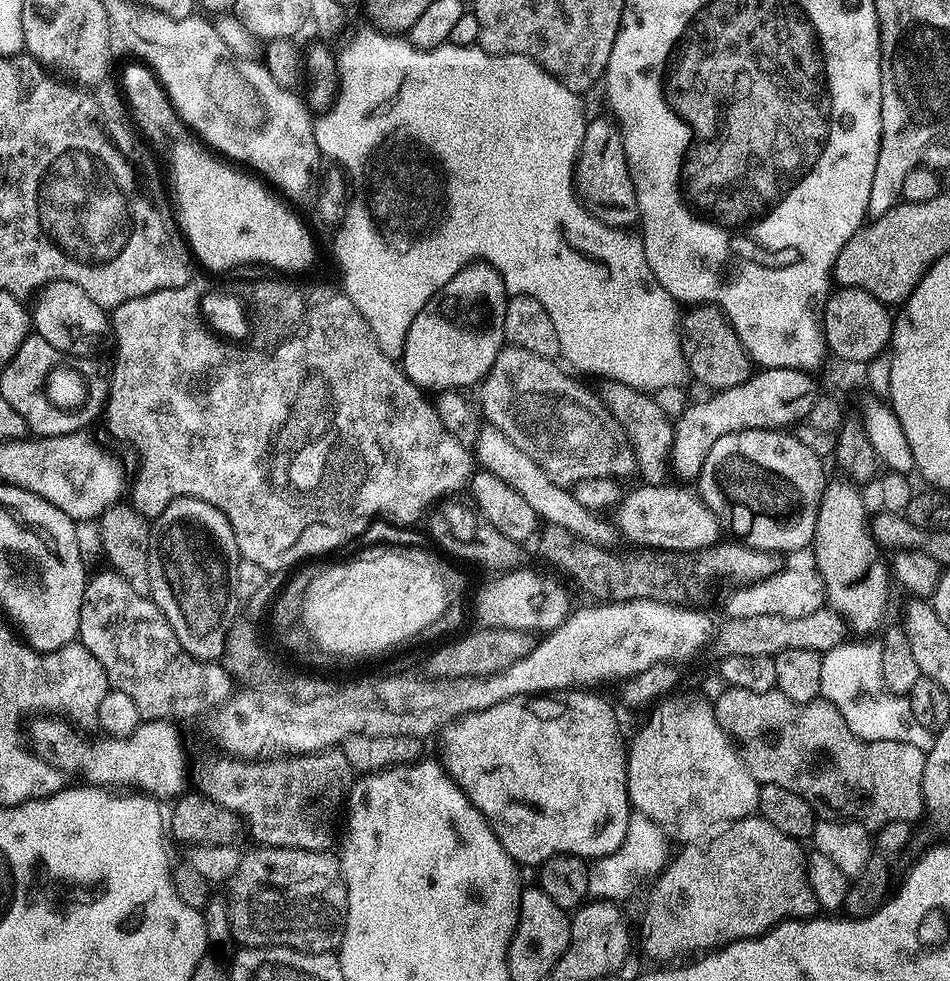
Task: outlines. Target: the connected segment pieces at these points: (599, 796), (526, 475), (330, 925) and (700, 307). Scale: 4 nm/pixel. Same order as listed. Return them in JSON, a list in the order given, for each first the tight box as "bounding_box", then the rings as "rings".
[{"bounding_box":[439,690,630,866],"rings":[[[561,690],[535,696],[515,696],[506,702],[498,702],[484,710],[467,712],[444,724],[439,733],[440,756],[439,763],[444,765],[445,772],[459,788],[470,798],[470,802],[488,819],[492,825],[498,842],[510,854],[517,865],[539,866],[546,858],[565,852],[571,856],[595,858],[608,855],[624,841],[628,829],[630,801],[628,799],[628,761],[626,759],[626,736],[620,733],[620,720],[616,712],[600,696],[595,696],[592,690]]]},{"bounding_box":[474,426,614,546],"rings":[[[484,426],[476,432],[474,460],[483,471],[494,474],[494,478],[502,478],[506,486],[522,494],[522,498],[526,498],[526,503],[534,506],[534,510],[544,524],[562,526],[570,530],[570,534],[574,534],[578,539],[589,540],[590,543],[601,546],[607,545],[608,539],[614,536],[614,528],[609,521],[607,524],[606,521],[599,520],[602,518],[586,506],[582,506],[582,502],[578,502],[578,498],[574,498],[572,491],[565,485],[553,482],[544,473],[542,466],[538,466],[538,462],[530,458],[530,454],[522,454],[522,450],[518,450],[518,446],[514,446],[514,442],[510,442],[510,438],[502,434],[502,430]]]},{"bounding_box":[226,847,348,953],"rings":[[[253,847],[253,852],[245,851],[240,858],[240,865],[232,879],[227,881],[226,899],[228,913],[232,919],[232,940],[245,948],[267,948],[279,946],[281,948],[296,948],[299,952],[326,952],[335,953],[339,949],[344,937],[344,920],[348,917],[348,891],[344,885],[344,875],[340,869],[339,859],[331,851],[315,852],[314,850],[298,850],[297,848],[265,848]]]},{"bounding_box":[680,304,754,392],"rings":[[[698,304],[689,307],[683,313],[680,325],[680,345],[688,363],[689,377],[700,384],[705,384],[708,390],[721,392],[730,386],[742,386],[751,378],[754,371],[754,361],[742,346],[734,326],[728,321],[728,316],[715,304]]]}]

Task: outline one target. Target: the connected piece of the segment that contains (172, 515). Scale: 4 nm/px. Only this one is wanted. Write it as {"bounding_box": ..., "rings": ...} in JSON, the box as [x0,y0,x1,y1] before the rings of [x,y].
{"bounding_box":[148,496,238,661],"rings":[[[183,496],[177,500],[171,500],[166,506],[166,510],[162,510],[162,514],[158,514],[151,521],[150,535],[148,537],[148,553],[150,554],[150,599],[156,603],[158,610],[162,610],[166,622],[170,622],[170,626],[174,630],[178,642],[195,660],[219,661],[224,652],[224,634],[226,631],[225,625],[223,623],[220,625],[220,619],[223,618],[224,607],[228,604],[228,598],[230,599],[230,568],[224,565],[224,560],[230,560],[232,562],[238,556],[234,530],[230,526],[230,522],[224,517],[222,510],[210,506],[210,502],[202,502],[193,496]]]}

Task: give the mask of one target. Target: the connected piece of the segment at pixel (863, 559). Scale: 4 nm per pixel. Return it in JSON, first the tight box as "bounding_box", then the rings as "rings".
{"bounding_box":[810,479,890,638],"rings":[[[839,479],[825,487],[820,499],[810,553],[824,583],[827,607],[840,616],[849,633],[857,632],[857,637],[864,638],[885,623],[890,568],[880,561],[882,549],[870,533],[870,514],[864,509],[861,489],[847,479]]]}

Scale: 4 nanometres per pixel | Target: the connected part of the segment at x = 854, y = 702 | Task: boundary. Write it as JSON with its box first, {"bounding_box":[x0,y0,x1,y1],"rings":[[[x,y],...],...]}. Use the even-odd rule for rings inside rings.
{"bounding_box":[820,638,934,754],"rings":[[[868,638],[856,643],[860,644],[839,644],[821,655],[820,696],[830,701],[838,714],[846,718],[850,730],[858,738],[910,742],[910,746],[918,746],[918,750],[927,754],[934,739],[933,729],[922,726],[922,722],[914,718],[907,695],[896,696],[876,687],[882,685],[882,646],[879,639]],[[848,684],[874,684],[877,689],[864,688],[861,692],[848,692]]]}

